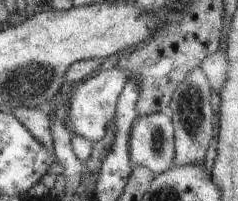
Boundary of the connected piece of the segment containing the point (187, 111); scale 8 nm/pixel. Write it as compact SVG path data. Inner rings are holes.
M197 64L197 66L177 84L175 92L173 92L173 100L171 100L173 114L171 120L173 120L175 130L174 164L177 164L177 166L202 164L205 160L209 142L211 142L211 138L213 138L213 134L215 134L215 126L213 126L215 112L211 108L211 92L209 80L205 78L201 64Z

